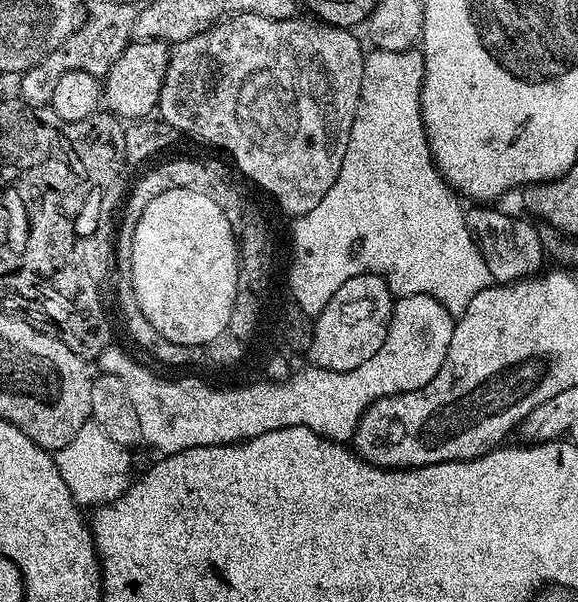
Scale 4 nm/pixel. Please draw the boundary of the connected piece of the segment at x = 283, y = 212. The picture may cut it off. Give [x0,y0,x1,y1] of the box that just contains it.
[238,48,491,368]

